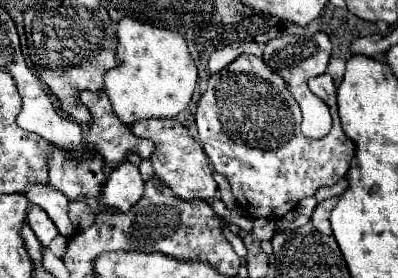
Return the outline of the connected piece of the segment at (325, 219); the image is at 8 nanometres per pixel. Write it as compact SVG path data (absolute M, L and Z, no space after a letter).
M333 197L333 199L327 199L327 201L319 203L319 205L315 207L313 215L311 215L311 223L313 223L313 227L315 227L319 233L323 233L323 235L331 235L329 211L335 207L335 203L337 203L337 197Z

